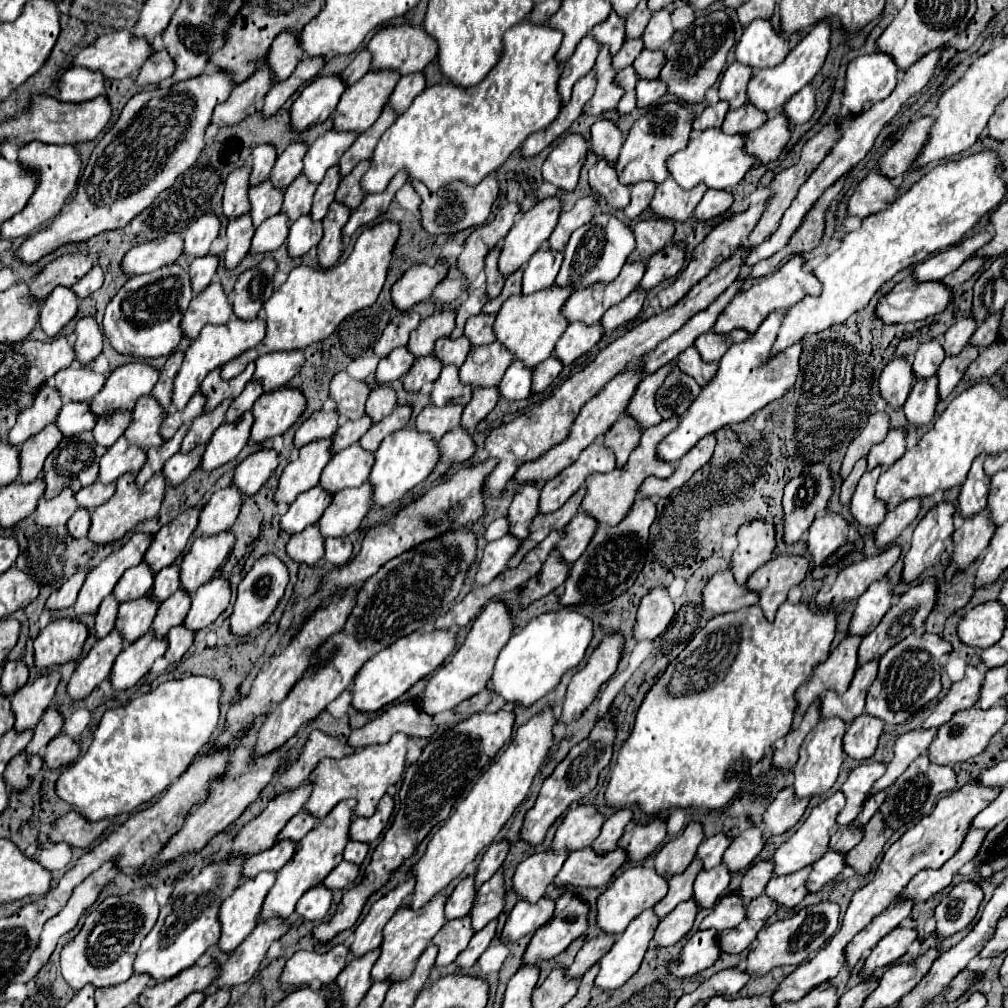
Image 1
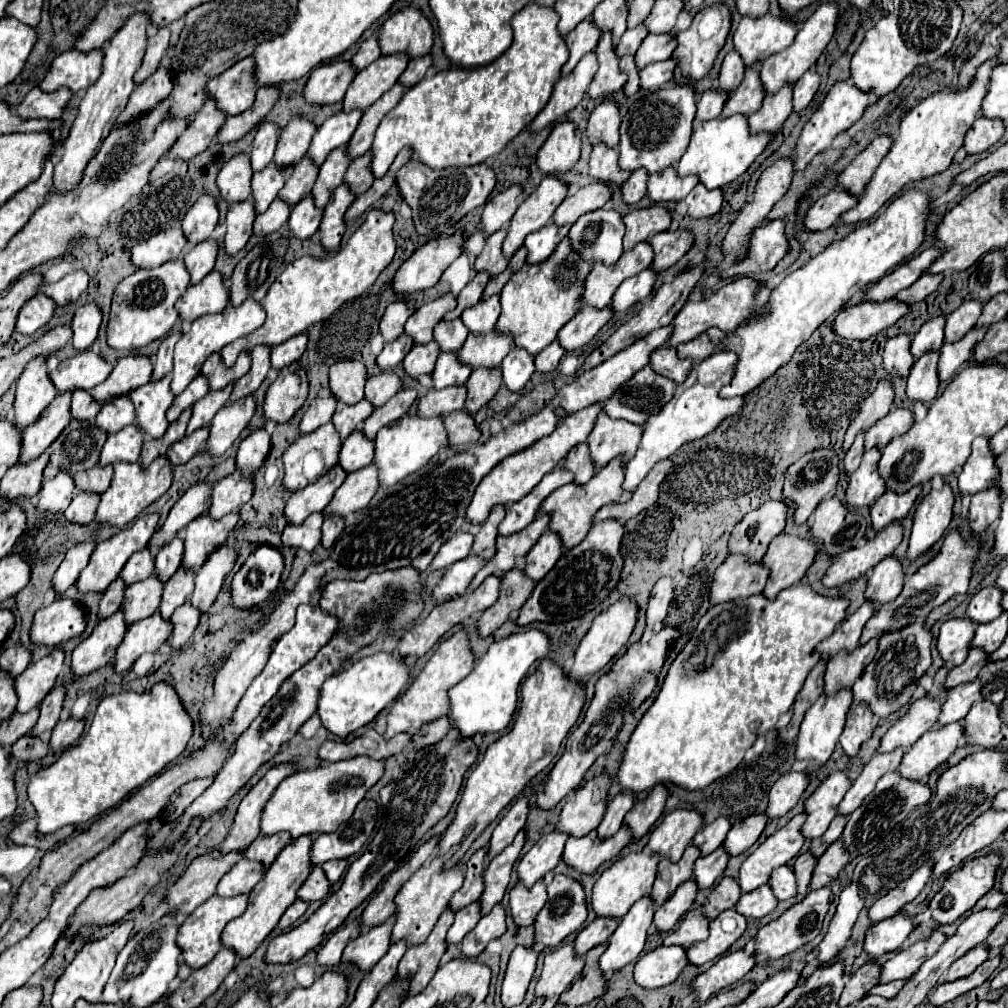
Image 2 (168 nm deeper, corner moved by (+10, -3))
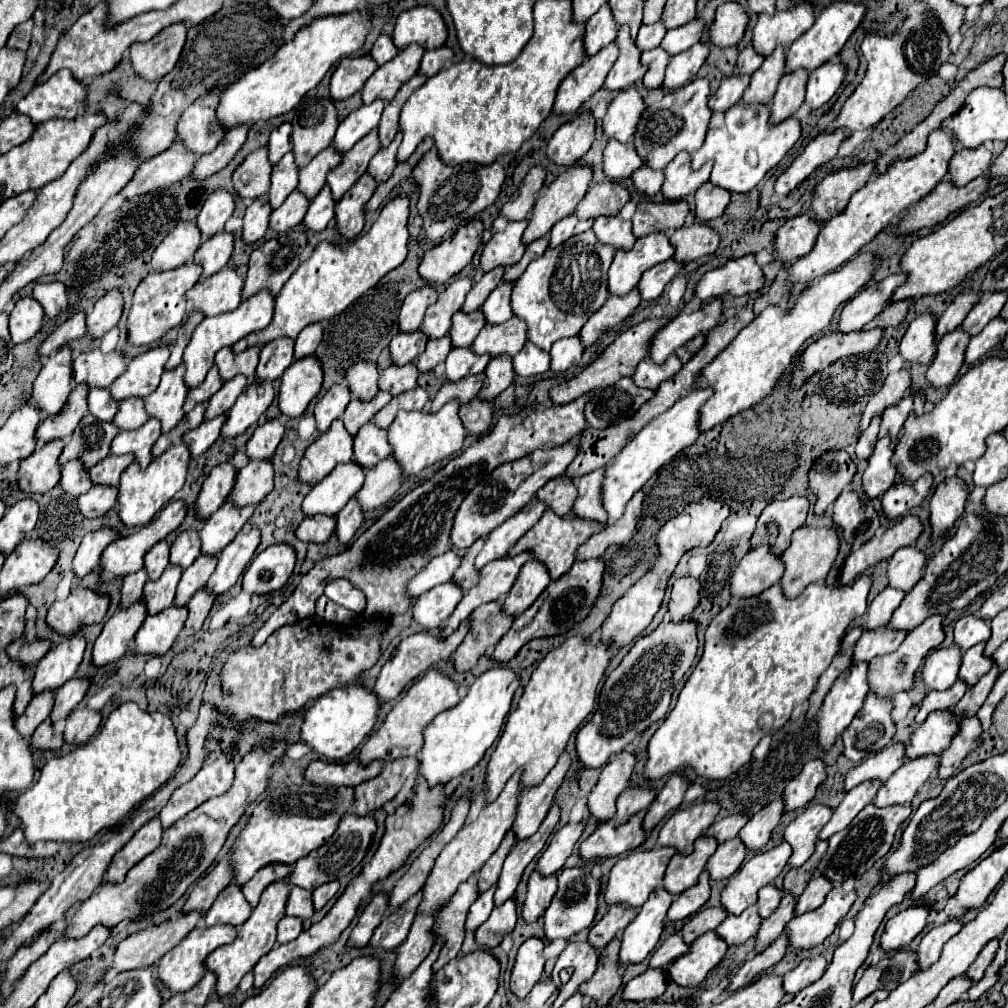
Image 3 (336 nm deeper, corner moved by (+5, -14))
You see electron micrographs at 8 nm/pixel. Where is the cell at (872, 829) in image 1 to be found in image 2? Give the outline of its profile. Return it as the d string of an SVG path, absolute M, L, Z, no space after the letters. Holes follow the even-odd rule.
M834 842L832 846L828 846L828 850L818 858L814 872L812 872L812 880L810 880L810 888L818 890L824 888L826 884L834 882L840 874L840 870L848 864L850 856L846 856L846 852L842 852L842 844Z

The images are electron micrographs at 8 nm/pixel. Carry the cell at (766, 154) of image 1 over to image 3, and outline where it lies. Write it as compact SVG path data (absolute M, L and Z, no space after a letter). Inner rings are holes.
M793 71L785 73L779 81L777 93L771 101L771 125L779 125L783 119L793 117L803 99L805 99L805 83L807 83L807 71Z

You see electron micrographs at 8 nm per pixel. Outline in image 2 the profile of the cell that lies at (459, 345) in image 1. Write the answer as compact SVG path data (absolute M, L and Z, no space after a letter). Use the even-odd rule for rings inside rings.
M460 318L440 320L434 328L434 340L440 344L440 350L460 350L468 336L468 328Z

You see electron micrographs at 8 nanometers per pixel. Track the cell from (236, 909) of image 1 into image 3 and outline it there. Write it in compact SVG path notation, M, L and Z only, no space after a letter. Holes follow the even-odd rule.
M225 923L215 925L215 927L195 927L179 945L175 945L167 955L163 955L161 965L157 969L157 977L175 993L191 989L207 973L205 959L209 957L209 953L215 951L217 947L225 945L225 943L235 941L235 937L237 937L237 929L235 927L227 927Z

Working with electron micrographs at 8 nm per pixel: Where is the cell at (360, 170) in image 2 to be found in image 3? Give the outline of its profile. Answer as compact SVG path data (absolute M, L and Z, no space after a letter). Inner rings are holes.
M401 133L395 135L395 139L391 141L391 145L387 149L381 149L369 163L367 167L367 175L371 175L377 183L383 183L391 177L393 169L395 169L395 155L397 155L397 147L401 143Z

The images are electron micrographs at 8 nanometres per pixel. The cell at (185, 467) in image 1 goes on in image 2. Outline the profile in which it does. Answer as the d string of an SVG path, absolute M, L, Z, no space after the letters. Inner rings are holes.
M202 426L198 430L194 430L192 434L180 438L174 446L168 448L168 458L172 462L172 466L178 466L178 464L184 464L188 462L198 450L206 448L206 440L208 440L208 426Z

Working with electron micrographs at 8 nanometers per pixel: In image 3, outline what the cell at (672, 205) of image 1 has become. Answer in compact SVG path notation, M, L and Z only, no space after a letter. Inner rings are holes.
M679 153L665 167L663 173L665 173L665 181L663 181L661 193L663 193L665 201L679 201L679 199L693 195L703 183L709 181L711 163L707 163L699 171L693 171L691 169L691 157L687 153Z

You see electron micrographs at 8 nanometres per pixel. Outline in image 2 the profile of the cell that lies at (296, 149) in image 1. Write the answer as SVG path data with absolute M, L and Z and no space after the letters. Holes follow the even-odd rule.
M294 116L280 134L274 162L278 166L294 166L298 160L302 160L310 148L316 130L318 126L314 122L302 116Z

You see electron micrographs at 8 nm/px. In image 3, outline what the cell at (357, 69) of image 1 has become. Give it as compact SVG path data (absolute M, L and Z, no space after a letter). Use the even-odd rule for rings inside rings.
M381 35L381 37L375 41L375 45L373 45L373 49L371 49L369 55L373 57L373 61L375 61L377 65L385 65L387 61L391 61L391 59L397 55L397 49L395 49L391 37Z

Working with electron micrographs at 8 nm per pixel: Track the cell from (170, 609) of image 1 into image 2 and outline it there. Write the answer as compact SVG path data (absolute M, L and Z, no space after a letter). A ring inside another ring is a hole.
M178 568L174 572L174 576L164 584L164 596L162 596L162 604L160 604L162 618L170 618L172 612L186 602L186 598L194 590L194 576L196 576L196 572Z

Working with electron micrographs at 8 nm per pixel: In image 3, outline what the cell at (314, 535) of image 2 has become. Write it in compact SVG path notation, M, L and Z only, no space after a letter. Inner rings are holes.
M315 515L315 517L305 517L301 525L297 527L295 535L303 543L317 543L323 545L329 541L329 537L335 531L335 517L327 515Z

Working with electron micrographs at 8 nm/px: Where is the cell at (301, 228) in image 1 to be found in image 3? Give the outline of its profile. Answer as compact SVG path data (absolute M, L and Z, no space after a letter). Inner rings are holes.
M325 185L319 195L311 201L309 205L309 211L303 219L303 225L309 229L309 231L323 231L327 227L327 223L333 219L333 207L335 207L335 201L331 199L331 191L329 187Z

